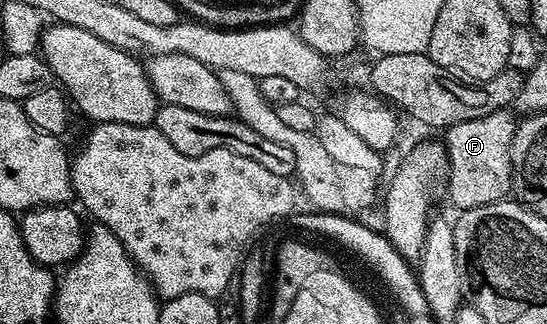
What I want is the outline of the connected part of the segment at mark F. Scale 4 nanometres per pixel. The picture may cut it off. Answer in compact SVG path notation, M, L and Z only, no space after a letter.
M508 110L487 113L487 117L475 117L475 121L459 121L459 125L444 132L445 151L449 154L447 196L458 212L500 203L512 192L511 137L515 137L518 120L509 114Z

